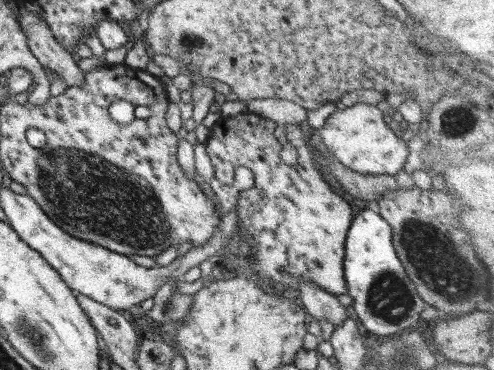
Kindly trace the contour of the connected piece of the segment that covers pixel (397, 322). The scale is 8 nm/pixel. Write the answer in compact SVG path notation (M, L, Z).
M373 207L360 210L346 232L342 270L347 294L354 300L352 305L360 324L365 330L378 338L397 336L398 333L422 326L421 312L426 305L418 296L411 281L396 257L391 241L391 230L388 224L376 213Z

